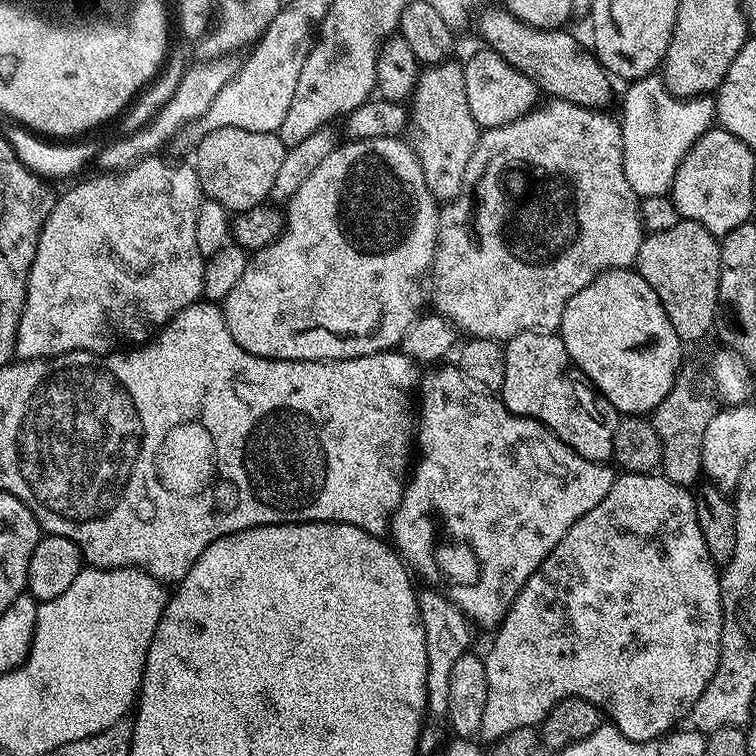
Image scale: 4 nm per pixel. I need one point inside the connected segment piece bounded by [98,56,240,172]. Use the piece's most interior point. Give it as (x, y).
(199, 86)

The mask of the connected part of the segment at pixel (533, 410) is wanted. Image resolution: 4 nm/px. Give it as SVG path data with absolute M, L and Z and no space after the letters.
M523 332L507 341L504 357L506 378L498 396L506 407L519 416L539 420L582 458L597 462L612 460L614 430L618 430L621 413L572 361L559 335Z

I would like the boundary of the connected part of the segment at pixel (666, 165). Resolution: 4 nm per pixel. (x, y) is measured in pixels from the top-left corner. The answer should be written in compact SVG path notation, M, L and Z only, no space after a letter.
M659 75L633 80L624 92L624 120L619 121L622 134L622 166L630 190L637 198L666 196L671 193L674 174L682 158L702 133L713 127L716 102L711 95L695 98L671 96Z

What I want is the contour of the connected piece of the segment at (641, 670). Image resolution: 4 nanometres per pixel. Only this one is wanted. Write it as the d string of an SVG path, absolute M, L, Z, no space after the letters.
M629 472L617 475L616 481L610 486L610 494L606 494L606 498L602 498L602 502L594 506L594 510L586 510L586 514L582 514L582 518L578 518L578 522L574 522L574 526L566 530L562 542L558 542L558 546L550 550L542 566L538 566L538 570L530 574L518 598L514 598L506 618L495 629L492 649L488 656L483 657L486 666L486 710L482 710L480 736L488 739L488 742L495 742L510 734L510 730L539 725L548 717L548 712L555 704L561 704L571 696L596 704L615 728L634 742L647 744L673 731L679 725L676 723L691 713L694 702L698 702L698 694L706 690L710 678L714 678L714 670L718 670L724 621L720 577L718 565L710 558L710 550L706 550L702 530L698 530L696 497L689 489L670 482L663 474Z

